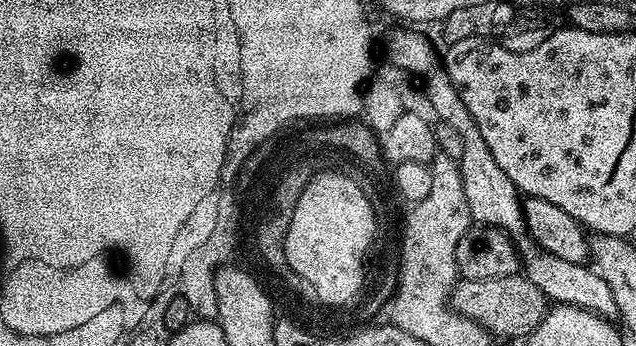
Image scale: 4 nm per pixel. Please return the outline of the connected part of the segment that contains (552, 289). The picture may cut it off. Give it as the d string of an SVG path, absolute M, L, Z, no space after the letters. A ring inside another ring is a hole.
M401 29L405 30L393 30L390 32L389 39L385 42L385 54L389 57L391 65L398 66L399 69L406 70L409 74L418 74L419 77L425 78L425 98L429 101L430 108L441 117L440 121L444 125L455 128L455 132L459 132L459 140L463 140L463 152L459 159L459 165L461 168L461 179L463 180L463 194L467 196L467 208L469 209L470 219L482 227L501 230L502 233L516 240L517 248L521 251L521 265L524 277L529 278L531 284L535 284L535 288L539 288L539 292L543 292L550 303L563 306L577 306L581 310L597 314L600 318L616 319L618 312L615 296L611 296L611 288L607 288L607 280L603 280L603 276L599 276L592 265L585 262L559 260L559 256L551 256L551 252L547 252L544 248L537 245L532 238L526 236L522 195L519 193L517 185L511 180L511 176L507 176L507 172L503 172L503 168L499 168L499 164L495 164L495 156L491 156L491 148L487 148L487 142L483 140L483 136L479 136L479 128L471 114L467 112L467 108L463 104L455 84L449 79L449 74L446 70L439 68L439 50L437 54L436 48L417 31L420 29Z

